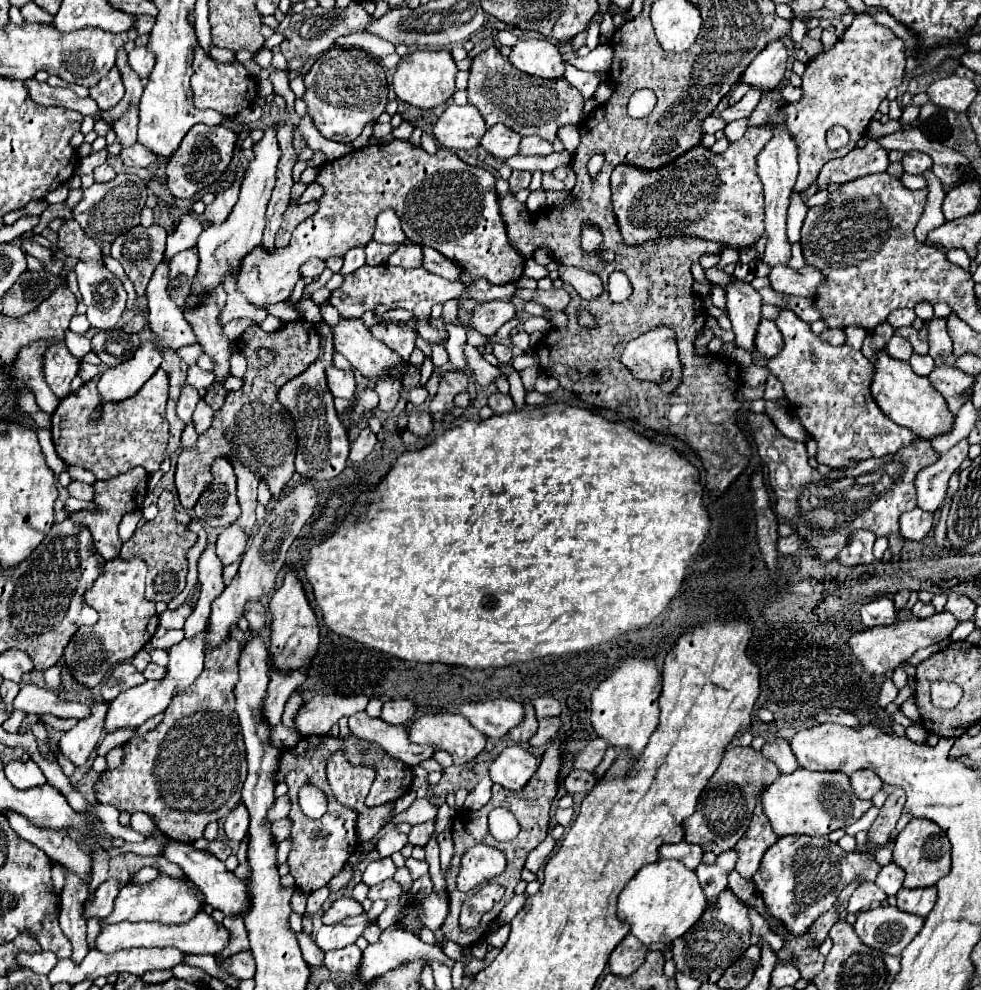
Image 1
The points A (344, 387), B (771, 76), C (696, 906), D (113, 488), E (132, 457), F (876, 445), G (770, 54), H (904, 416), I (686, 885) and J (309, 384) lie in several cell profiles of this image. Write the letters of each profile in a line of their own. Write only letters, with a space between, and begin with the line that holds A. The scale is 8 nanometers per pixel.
A
B G
C I
D
E
F
H
J

